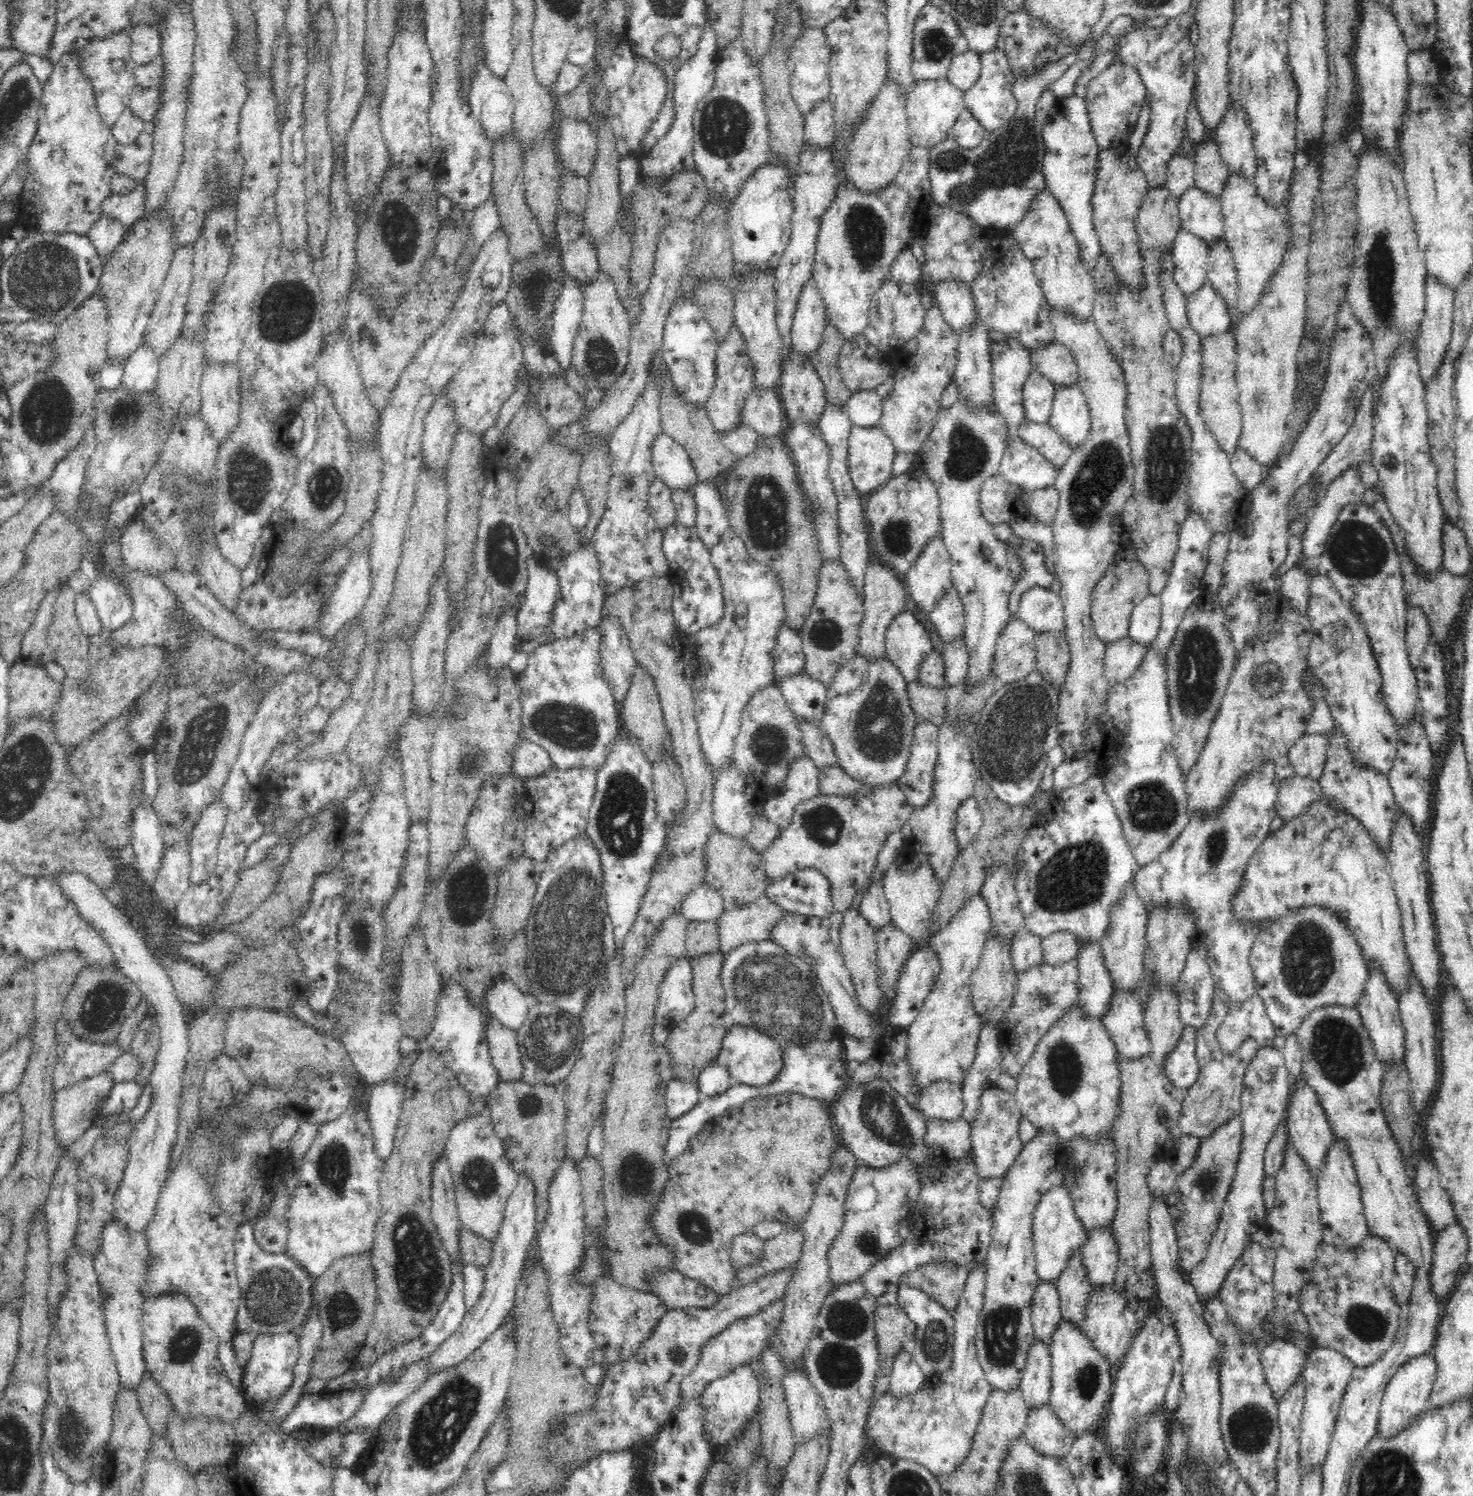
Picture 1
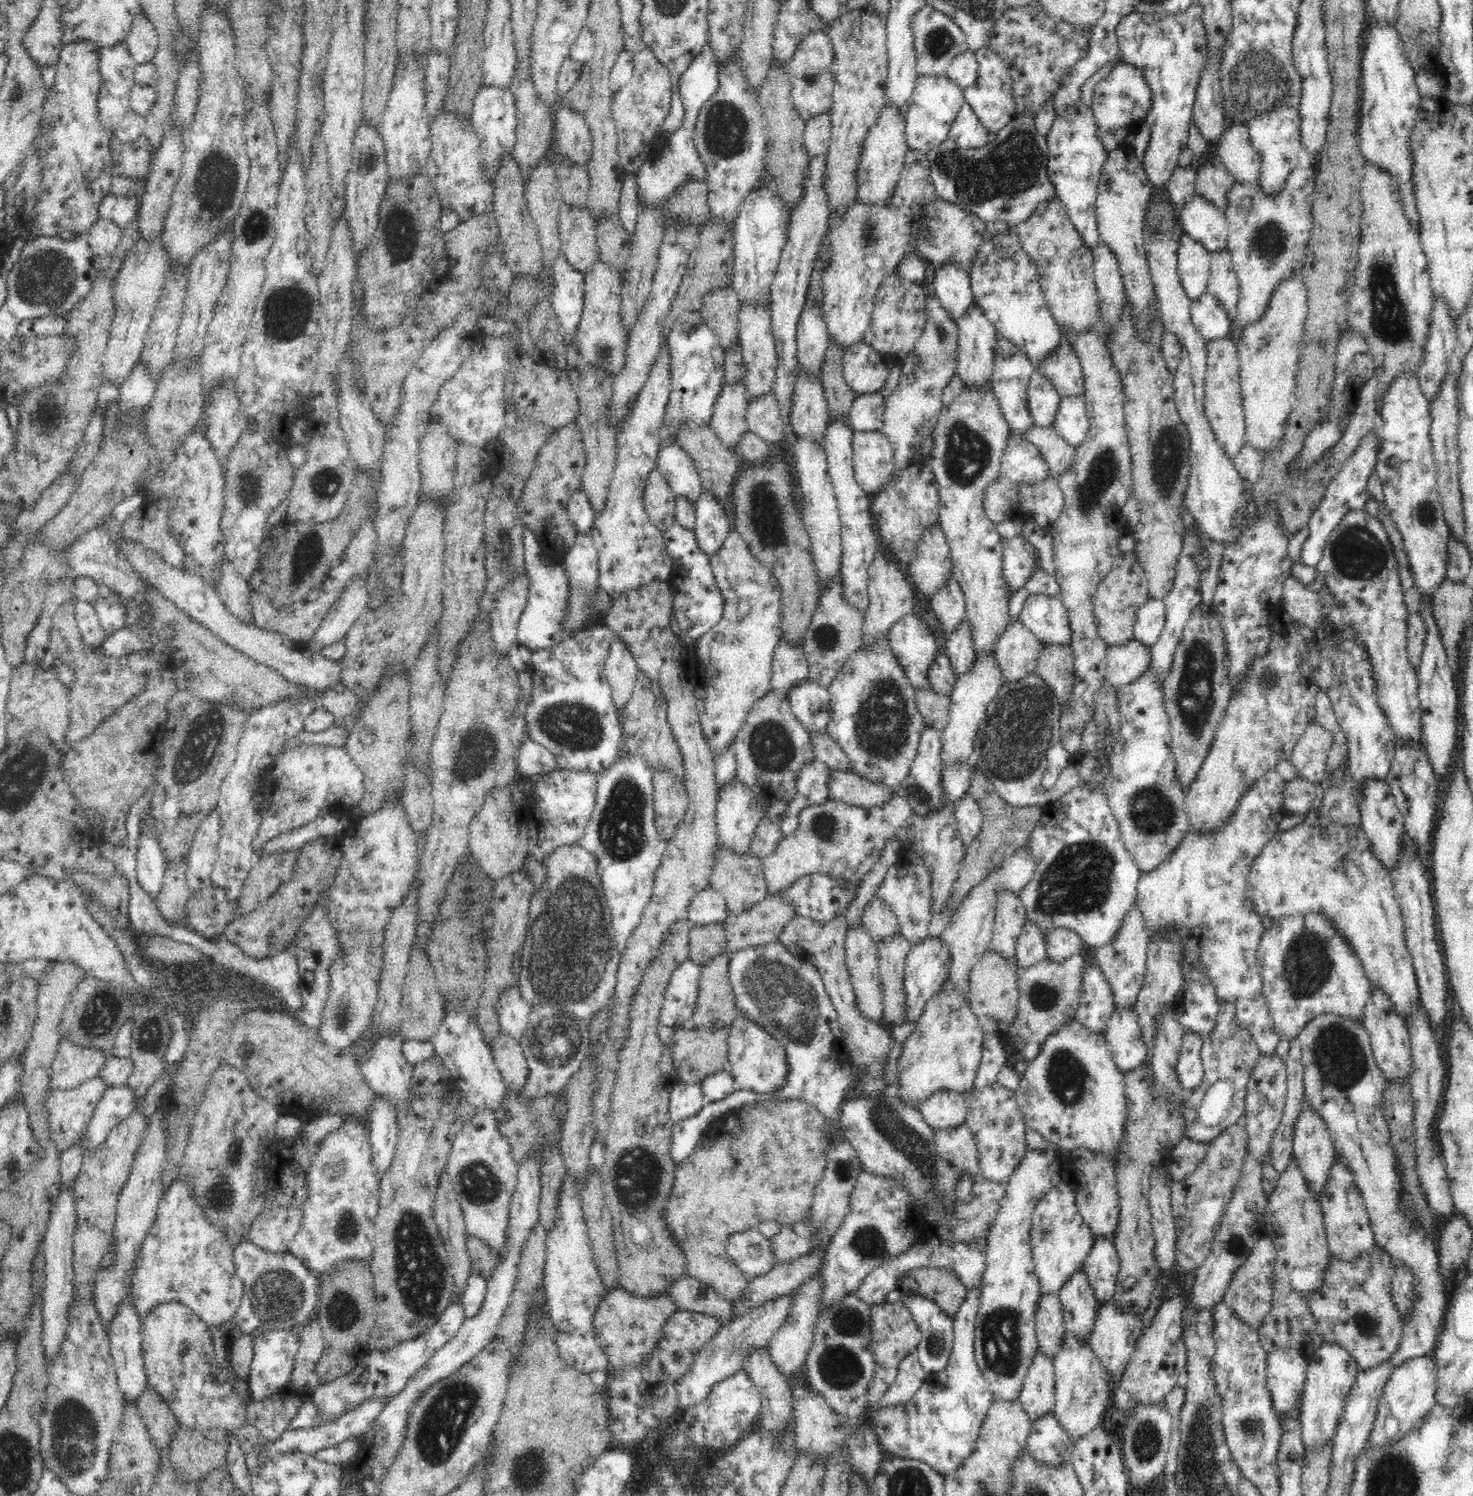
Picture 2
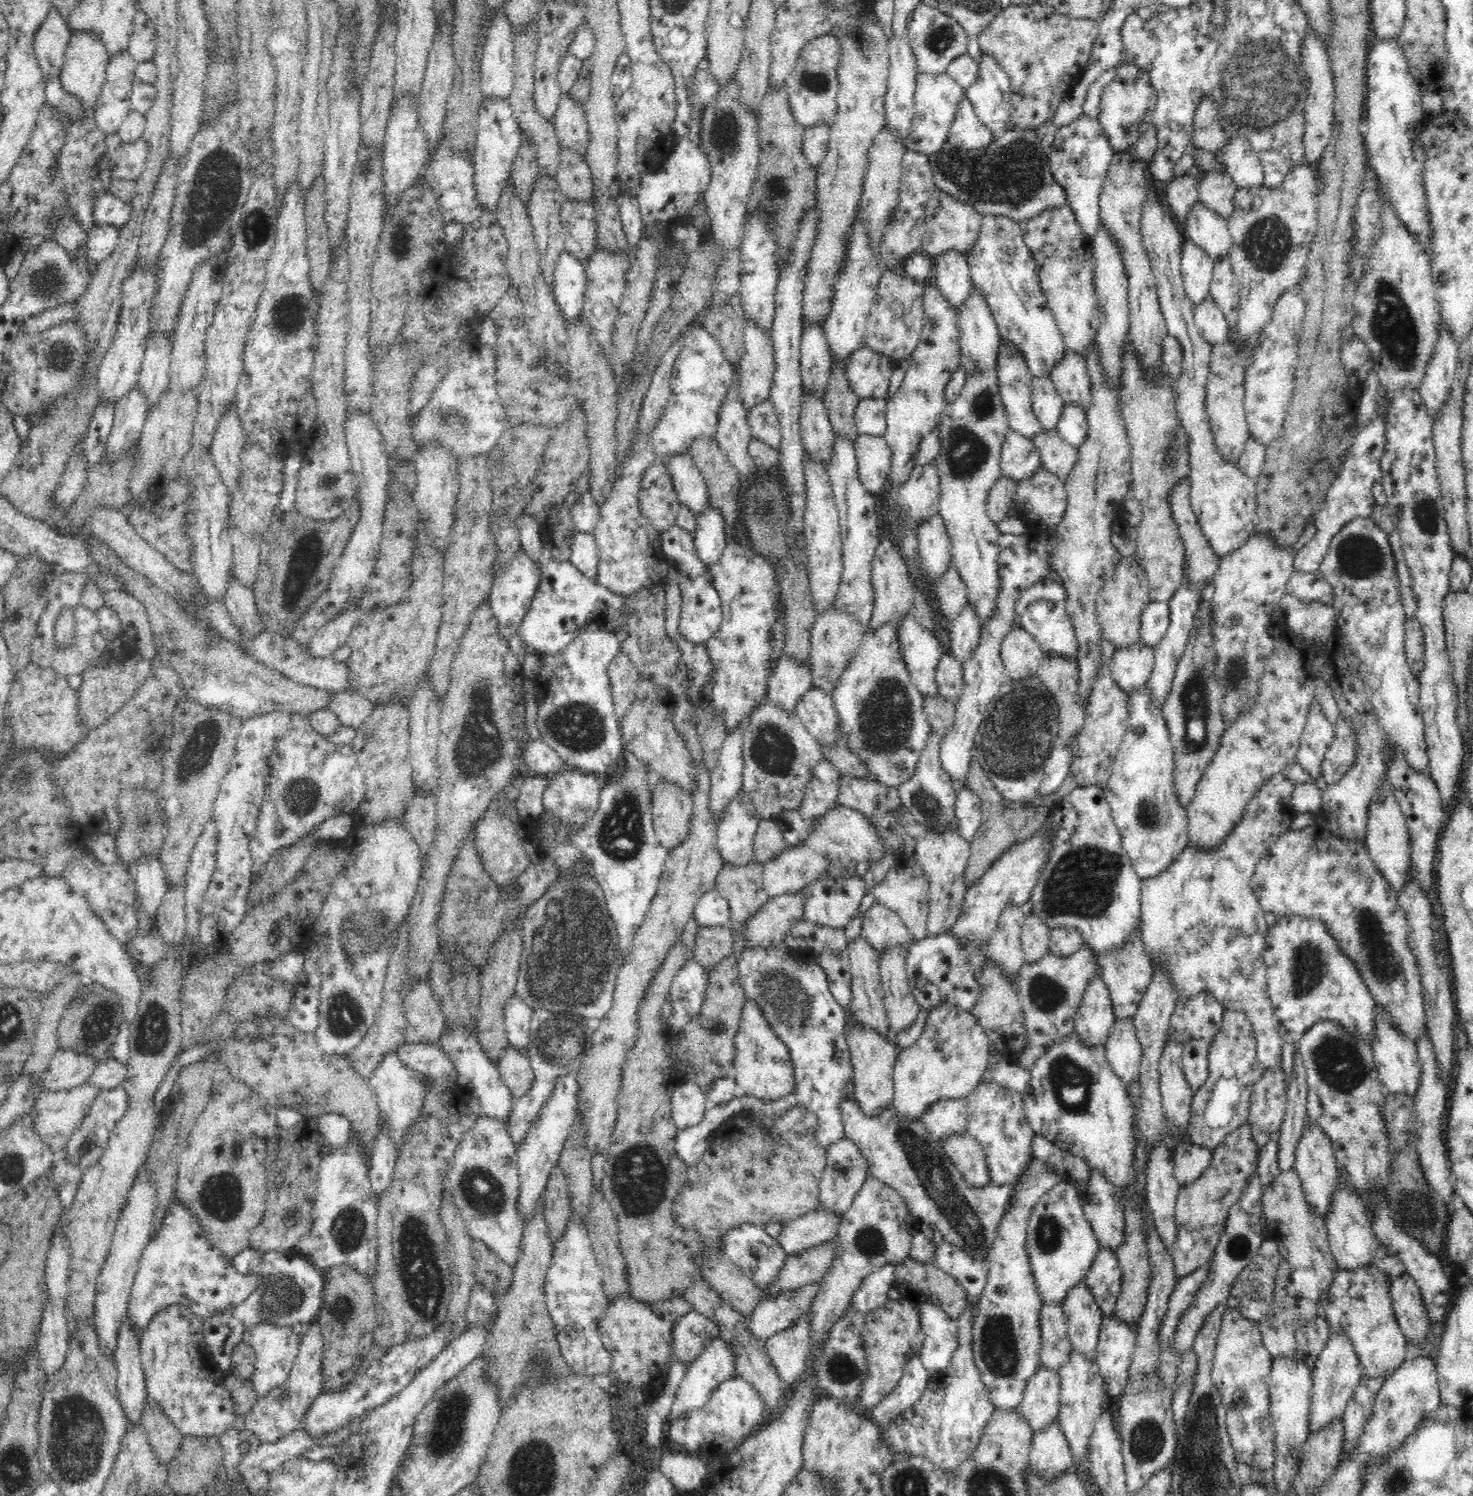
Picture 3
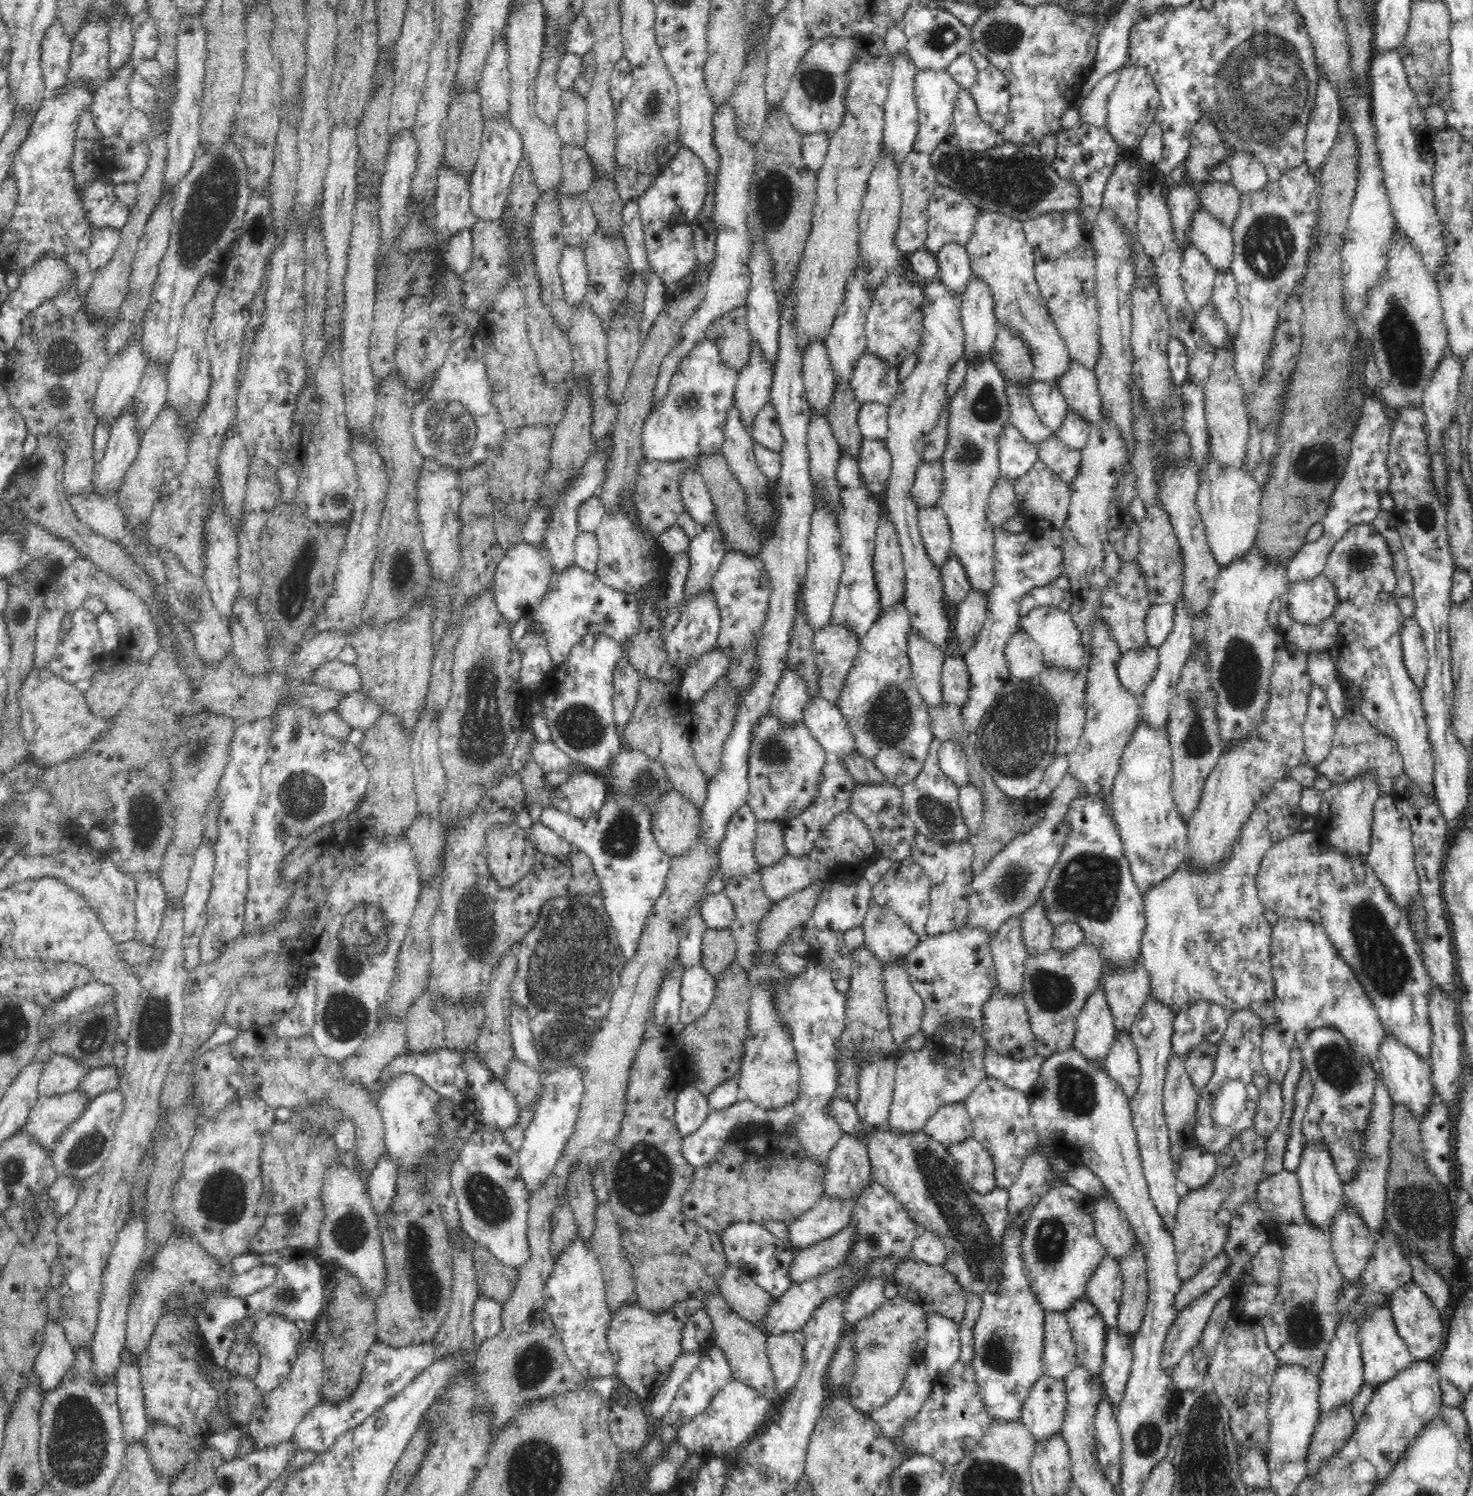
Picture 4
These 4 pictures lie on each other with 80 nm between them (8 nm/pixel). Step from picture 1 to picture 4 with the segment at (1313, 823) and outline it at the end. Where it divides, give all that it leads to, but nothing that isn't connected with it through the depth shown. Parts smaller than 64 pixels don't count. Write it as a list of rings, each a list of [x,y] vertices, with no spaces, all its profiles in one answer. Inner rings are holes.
[[[1312,828],[1289,834],[1276,842],[1261,860],[1256,884],[1260,900],[1266,909],[1274,911],[1279,917],[1310,920],[1324,927],[1338,955],[1352,968],[1371,999],[1385,1031],[1406,1044],[1420,1059],[1430,1061],[1432,1026],[1428,1000],[1432,996],[1432,979],[1418,951],[1419,945],[1410,930],[1406,911],[1398,908],[1388,895],[1386,887],[1376,877],[1367,859],[1338,851],[1338,847],[1328,844],[1326,838],[1322,838],[1320,844],[1320,831]]]

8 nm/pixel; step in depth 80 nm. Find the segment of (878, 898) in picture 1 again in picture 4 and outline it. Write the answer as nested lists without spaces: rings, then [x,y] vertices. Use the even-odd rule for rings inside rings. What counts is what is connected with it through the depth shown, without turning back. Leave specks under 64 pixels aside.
[[[871,904],[861,924],[865,945],[884,963],[904,963],[905,956],[920,942],[919,936],[894,911]]]

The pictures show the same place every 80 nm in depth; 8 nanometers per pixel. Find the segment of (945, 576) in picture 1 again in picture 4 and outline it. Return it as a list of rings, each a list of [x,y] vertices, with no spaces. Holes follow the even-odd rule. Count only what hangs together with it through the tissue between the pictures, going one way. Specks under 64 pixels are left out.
[[[940,506],[919,510],[919,530],[928,559],[942,571],[951,554],[951,531],[948,519]]]

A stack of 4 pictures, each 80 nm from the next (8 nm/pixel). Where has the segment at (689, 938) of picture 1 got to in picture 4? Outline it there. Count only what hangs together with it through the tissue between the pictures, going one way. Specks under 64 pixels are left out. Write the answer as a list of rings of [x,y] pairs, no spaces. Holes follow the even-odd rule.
[[[708,928],[702,937],[702,967],[715,978],[735,960],[737,944],[731,929]]]

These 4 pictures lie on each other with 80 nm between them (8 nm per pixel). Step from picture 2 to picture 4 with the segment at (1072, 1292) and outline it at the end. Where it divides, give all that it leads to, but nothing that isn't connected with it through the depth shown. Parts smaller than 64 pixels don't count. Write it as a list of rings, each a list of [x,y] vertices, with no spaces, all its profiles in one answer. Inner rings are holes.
[[[1087,1295],[1076,1299],[1066,1313],[1076,1343],[1078,1361],[1090,1370],[1092,1375],[1100,1377],[1102,1385],[1101,1366],[1104,1362],[1107,1324]]]

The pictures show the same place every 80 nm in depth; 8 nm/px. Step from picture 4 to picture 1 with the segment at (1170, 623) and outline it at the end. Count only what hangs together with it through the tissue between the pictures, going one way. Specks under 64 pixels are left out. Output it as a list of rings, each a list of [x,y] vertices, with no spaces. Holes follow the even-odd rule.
[[[1150,593],[1133,608],[1130,617],[1129,638],[1150,645],[1156,641],[1161,622],[1160,597]]]

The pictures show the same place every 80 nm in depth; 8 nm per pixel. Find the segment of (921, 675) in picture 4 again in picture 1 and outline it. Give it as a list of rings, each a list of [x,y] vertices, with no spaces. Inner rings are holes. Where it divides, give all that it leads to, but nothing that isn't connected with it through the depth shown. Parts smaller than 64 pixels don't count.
[[[904,610],[890,622],[885,638],[886,657],[908,683],[920,681],[920,663],[934,650],[924,625],[911,612]]]

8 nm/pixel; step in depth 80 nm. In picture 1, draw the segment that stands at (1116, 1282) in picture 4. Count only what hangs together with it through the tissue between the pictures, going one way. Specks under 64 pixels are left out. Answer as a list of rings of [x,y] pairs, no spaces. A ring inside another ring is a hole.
[[[1112,1225],[1096,1227],[1087,1232],[1086,1246],[1081,1257],[1092,1285],[1112,1285],[1119,1265],[1118,1246]]]

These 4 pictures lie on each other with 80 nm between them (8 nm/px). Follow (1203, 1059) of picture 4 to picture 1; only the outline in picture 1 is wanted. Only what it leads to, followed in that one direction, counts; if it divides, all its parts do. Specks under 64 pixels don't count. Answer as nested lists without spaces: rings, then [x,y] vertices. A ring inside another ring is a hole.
[[[1184,1025],[1180,1044],[1165,1058],[1164,1070],[1169,1080],[1183,1090],[1189,1089],[1198,1080],[1195,1027]]]

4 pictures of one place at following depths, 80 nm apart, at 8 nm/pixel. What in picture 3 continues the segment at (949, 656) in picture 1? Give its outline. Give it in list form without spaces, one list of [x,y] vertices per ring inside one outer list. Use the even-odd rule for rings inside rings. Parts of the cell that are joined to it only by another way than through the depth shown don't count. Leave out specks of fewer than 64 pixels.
[[[968,602],[960,616],[955,618],[950,628],[948,652],[962,664],[970,658],[981,640],[982,621],[973,606]]]

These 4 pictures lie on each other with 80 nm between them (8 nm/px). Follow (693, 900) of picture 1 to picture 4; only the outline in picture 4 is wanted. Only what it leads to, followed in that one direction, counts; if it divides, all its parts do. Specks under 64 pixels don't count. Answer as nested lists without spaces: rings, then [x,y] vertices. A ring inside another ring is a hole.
[[[724,892],[709,894],[701,904],[699,913],[709,928],[713,929],[730,928],[735,917],[732,901]]]

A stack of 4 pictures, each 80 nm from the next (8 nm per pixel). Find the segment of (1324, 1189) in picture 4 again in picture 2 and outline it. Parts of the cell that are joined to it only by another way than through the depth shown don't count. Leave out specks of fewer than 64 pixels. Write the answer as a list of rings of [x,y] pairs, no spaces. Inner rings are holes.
[[[1308,1099],[1302,1106],[1302,1112],[1294,1125],[1293,1138],[1293,1156],[1300,1165],[1300,1172],[1306,1177],[1308,1188],[1316,1193],[1319,1200],[1319,1194],[1324,1189],[1325,1182],[1328,1180],[1329,1170],[1336,1158],[1334,1139],[1326,1127],[1324,1119],[1317,1114],[1317,1111],[1309,1105]]]

